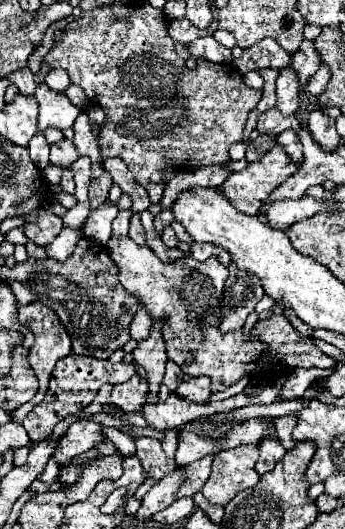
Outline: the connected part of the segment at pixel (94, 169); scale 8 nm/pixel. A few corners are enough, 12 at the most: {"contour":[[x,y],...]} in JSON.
{"contour":[[85,111],[77,117],[73,143],[91,159],[91,181],[103,173],[99,135]]}

